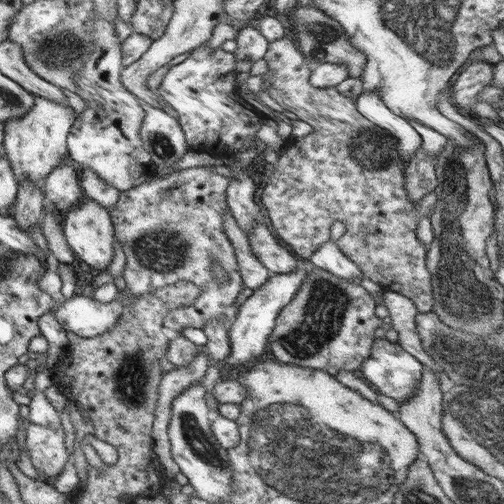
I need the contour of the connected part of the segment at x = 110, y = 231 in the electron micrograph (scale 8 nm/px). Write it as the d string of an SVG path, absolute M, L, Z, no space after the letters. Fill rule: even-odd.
M86 197L80 204L68 210L62 230L75 256L88 264L92 271L101 272L107 269L114 258L115 236L115 227L108 209Z

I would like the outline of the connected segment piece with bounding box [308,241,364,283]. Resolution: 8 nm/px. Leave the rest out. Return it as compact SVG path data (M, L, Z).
M334 242L322 243L308 260L311 266L322 268L348 281L356 280L360 283L364 277L361 269Z

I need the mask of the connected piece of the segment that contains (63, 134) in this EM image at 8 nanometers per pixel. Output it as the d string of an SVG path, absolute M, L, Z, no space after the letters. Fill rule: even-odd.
M35 96L34 106L22 118L10 118L4 122L3 145L6 158L16 175L17 182L34 182L42 186L46 174L58 168L67 157L67 137L76 119L74 110L66 104L45 100Z

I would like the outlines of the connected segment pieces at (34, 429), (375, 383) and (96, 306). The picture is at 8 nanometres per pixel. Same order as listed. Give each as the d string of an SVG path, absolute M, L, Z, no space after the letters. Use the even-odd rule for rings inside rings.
M29 424L26 443L32 465L40 471L44 480L52 483L63 471L68 457L63 428L54 431L38 424Z
M377 338L374 340L371 348L371 356L366 366L367 382L379 394L384 394L392 400L396 400L400 405L402 402L408 402L410 398L416 396L422 372L425 366L416 357L406 352L399 343L392 343L387 339Z
M77 293L66 298L56 310L55 318L66 332L90 338L112 330L122 316L122 306L122 302L104 303Z

